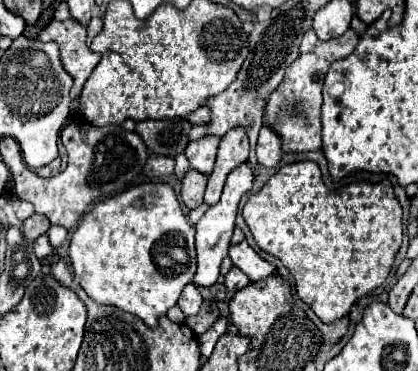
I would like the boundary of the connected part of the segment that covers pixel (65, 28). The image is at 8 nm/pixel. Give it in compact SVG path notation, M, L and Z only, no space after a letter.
M51 20L47 28L39 34L39 40L55 40L59 44L59 56L63 68L73 78L71 100L79 100L79 92L87 82L93 68L99 64L99 54L91 52L85 44L85 26L77 20Z

